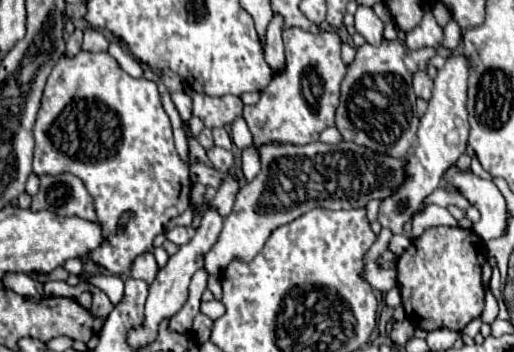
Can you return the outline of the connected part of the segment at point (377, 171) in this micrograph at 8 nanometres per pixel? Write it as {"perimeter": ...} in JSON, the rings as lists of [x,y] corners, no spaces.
{"perimeter":[[[242,116],[232,124],[232,142],[238,148],[254,148],[260,156],[262,168],[252,182],[240,188],[232,214],[226,216],[216,246],[206,254],[204,270],[214,276],[220,276],[222,270],[226,270],[230,262],[234,262],[234,258],[248,264],[254,254],[262,250],[264,242],[278,226],[284,226],[314,208],[346,210],[354,206],[366,206],[372,198],[382,200],[386,198],[386,194],[394,194],[394,186],[402,182],[404,160],[374,154],[364,146],[354,146],[354,142],[338,142],[334,146],[322,142],[310,142],[306,146],[256,146],[252,132],[248,130],[246,120]]]}

